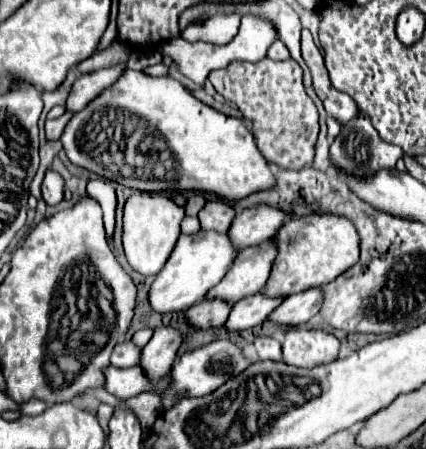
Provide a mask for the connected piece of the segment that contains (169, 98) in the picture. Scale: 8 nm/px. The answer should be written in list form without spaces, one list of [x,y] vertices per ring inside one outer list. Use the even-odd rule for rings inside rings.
[[[125,72],[115,84],[105,88],[81,112],[77,112],[65,126],[61,142],[67,158],[75,166],[87,168],[89,172],[95,172],[99,176],[107,174],[107,170],[103,170],[103,164],[83,148],[87,144],[85,126],[89,124],[93,114],[105,108],[139,114],[139,118],[147,120],[151,128],[163,134],[163,140],[167,142],[175,158],[175,190],[179,192],[207,192],[227,200],[241,200],[253,192],[275,186],[275,178],[267,168],[267,160],[257,150],[253,134],[239,118],[225,116],[211,106],[199,102],[181,82],[169,76],[153,78],[145,72]]]

